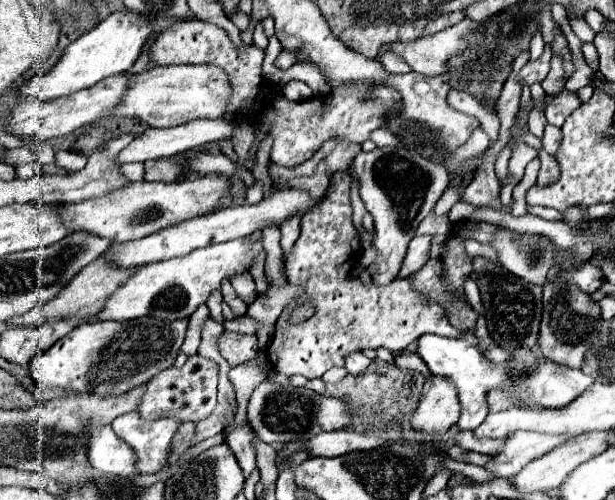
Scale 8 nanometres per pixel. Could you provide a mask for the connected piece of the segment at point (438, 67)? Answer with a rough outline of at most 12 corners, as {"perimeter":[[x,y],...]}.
{"perimeter":[[471,19],[421,41],[385,45],[415,73],[441,75],[481,25]]}

